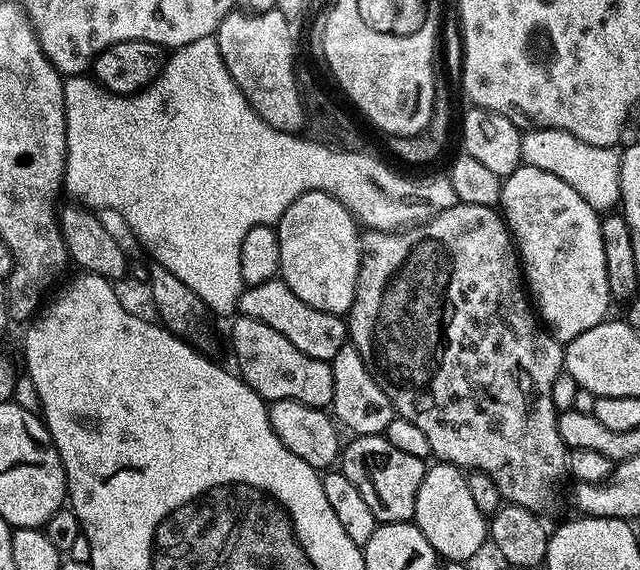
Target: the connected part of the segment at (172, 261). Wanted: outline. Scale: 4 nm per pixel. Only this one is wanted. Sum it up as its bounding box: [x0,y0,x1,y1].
[62,36,459,315]

